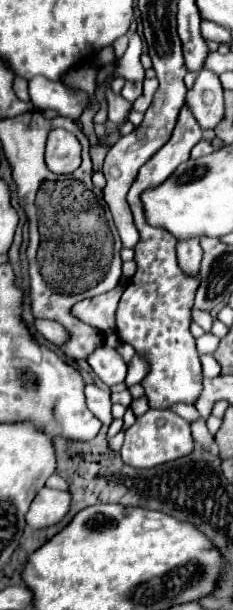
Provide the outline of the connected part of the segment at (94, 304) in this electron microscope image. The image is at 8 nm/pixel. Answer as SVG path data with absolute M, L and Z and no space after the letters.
M116 285L116 289L96 295L92 299L82 299L72 307L72 315L82 319L88 325L96 325L104 333L112 333L116 329L116 309L122 297L124 285Z

